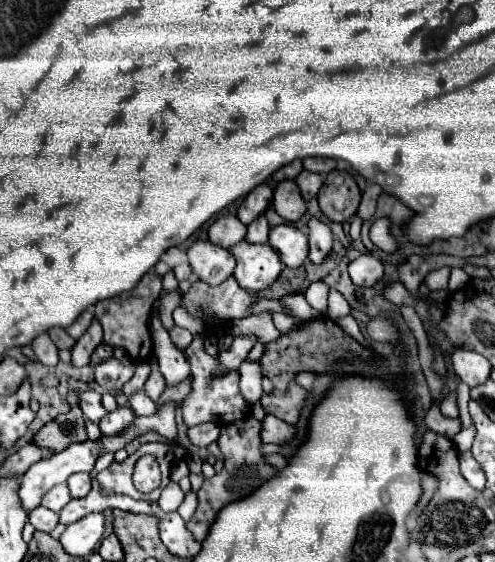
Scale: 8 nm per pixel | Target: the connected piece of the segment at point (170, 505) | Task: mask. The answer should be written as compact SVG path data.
M170 483L170 485L162 491L162 495L160 495L160 499L158 499L158 505L160 505L164 511L176 511L182 501L184 501L184 493L182 493L180 485L178 485L178 483Z

